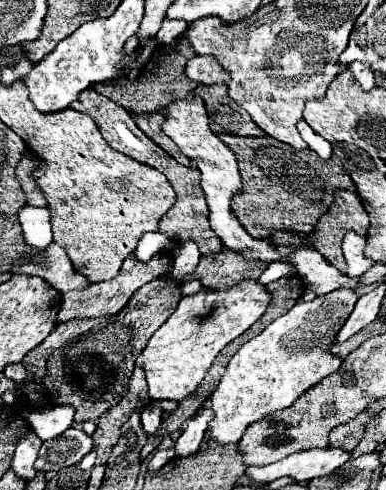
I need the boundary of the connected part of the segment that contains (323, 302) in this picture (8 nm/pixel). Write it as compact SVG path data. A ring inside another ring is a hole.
M335 289L311 301L297 301L257 337L241 345L209 397L215 415L205 431L205 441L237 443L251 423L293 405L305 391L337 371L343 359L331 353L331 347L335 345L339 327L351 315L355 301L357 295L351 289Z

